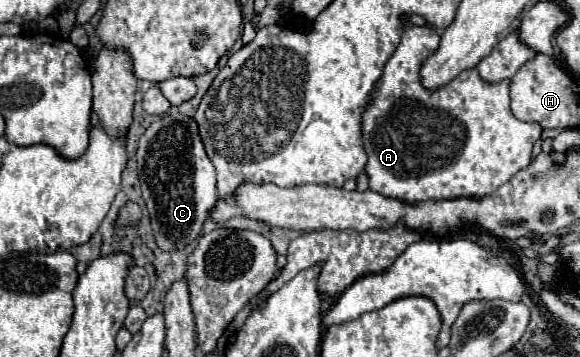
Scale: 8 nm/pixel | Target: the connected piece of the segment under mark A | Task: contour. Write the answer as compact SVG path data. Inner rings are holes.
M412 26L412 28L408 28L402 34L402 40L400 40L396 52L386 62L384 72L382 72L380 80L376 82L376 88L370 94L370 104L366 106L366 110L362 114L362 142L364 142L366 154L368 154L366 174L370 178L370 190L380 192L380 194L390 196L390 198L398 198L398 200L410 202L410 204L424 202L424 200L430 200L430 198L456 198L456 196L476 196L476 198L480 198L480 196L492 194L500 184L508 182L520 168L526 168L530 164L530 160L532 160L532 146L534 146L534 142L542 134L542 126L538 122L522 122L522 120L518 120L512 114L512 110L510 110L510 80L502 80L502 82L490 84L490 82L482 80L478 70L474 68L474 70L464 70L460 76L456 76L454 80L450 80L446 86L442 86L438 90L424 88L422 82L420 82L420 68L422 68L424 60L438 50L438 42L440 42L440 34L432 26L424 26L424 28Z

